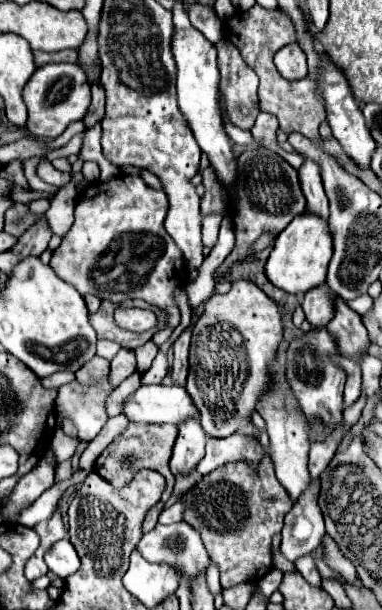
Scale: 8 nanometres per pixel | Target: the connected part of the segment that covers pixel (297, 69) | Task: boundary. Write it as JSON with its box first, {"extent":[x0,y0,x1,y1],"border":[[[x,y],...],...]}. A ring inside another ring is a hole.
{"extent":[275,43,307,81],"border":[[[291,43],[291,45],[281,47],[281,49],[275,53],[275,65],[277,65],[277,71],[279,71],[285,79],[289,79],[289,81],[307,77],[305,51],[303,51],[297,43]]]}

